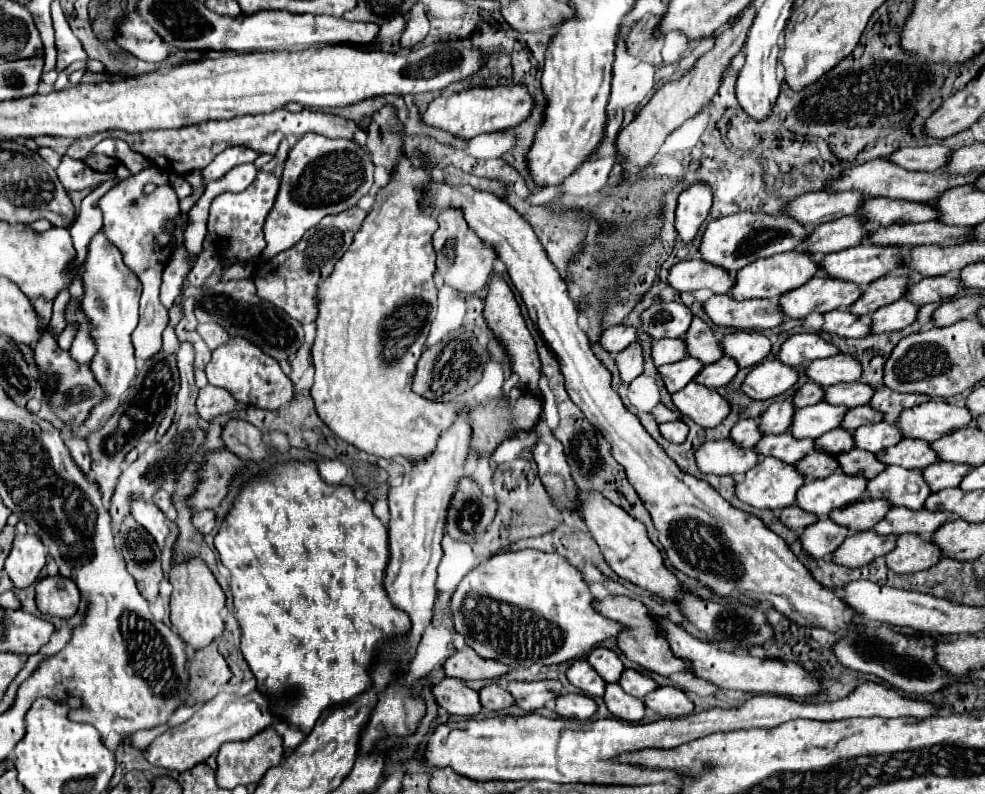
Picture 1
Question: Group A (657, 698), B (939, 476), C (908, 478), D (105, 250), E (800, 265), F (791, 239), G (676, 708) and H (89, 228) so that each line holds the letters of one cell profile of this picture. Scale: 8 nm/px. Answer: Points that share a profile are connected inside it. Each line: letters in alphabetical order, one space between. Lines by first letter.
A G
B
C
D
E
F
H

